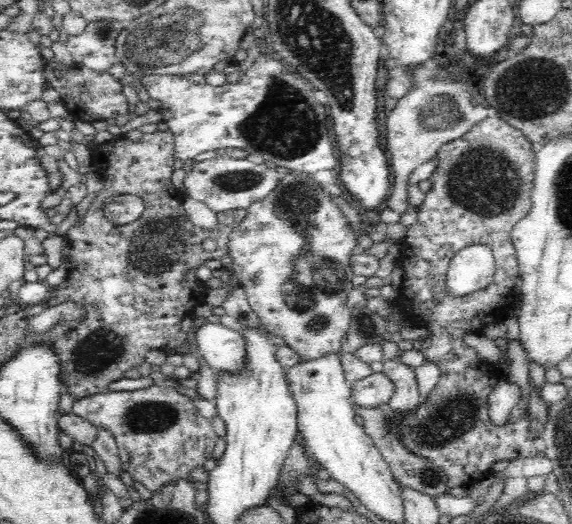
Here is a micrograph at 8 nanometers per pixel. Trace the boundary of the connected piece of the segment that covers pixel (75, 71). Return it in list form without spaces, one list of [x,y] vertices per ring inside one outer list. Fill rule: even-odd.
[[[47,62],[43,66],[43,76],[47,84],[50,84],[60,94],[61,102],[74,119],[86,122],[96,120],[114,121],[117,116],[124,116],[130,110],[128,99],[122,91],[124,84],[108,71],[100,74],[76,63],[64,65],[58,62],[58,66],[51,66]]]

